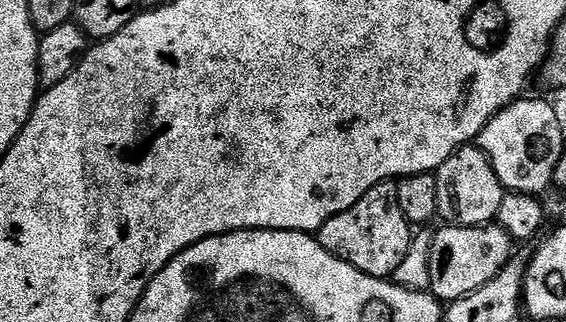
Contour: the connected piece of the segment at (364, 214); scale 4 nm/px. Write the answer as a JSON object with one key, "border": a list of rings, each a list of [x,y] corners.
{"border":[[[391,183],[374,186],[350,210],[330,218],[318,233],[320,244],[330,254],[346,261],[367,276],[391,277],[402,266],[402,258],[412,245],[413,225],[402,214]]]}

